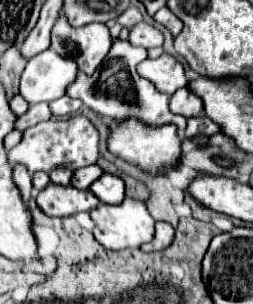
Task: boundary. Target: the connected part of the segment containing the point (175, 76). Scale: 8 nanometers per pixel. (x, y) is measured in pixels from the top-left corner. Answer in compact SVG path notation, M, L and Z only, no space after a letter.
M161 54L155 60L143 60L137 66L137 72L147 78L159 92L173 94L179 88L187 86L187 78L183 72L183 66L169 54Z

